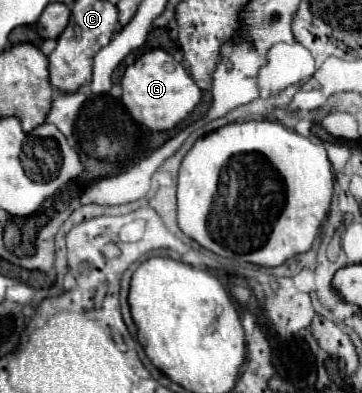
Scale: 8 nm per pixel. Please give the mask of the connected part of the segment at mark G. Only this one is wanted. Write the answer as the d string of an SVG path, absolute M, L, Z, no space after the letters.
M152 49L144 53L134 65L126 69L120 85L122 103L126 105L130 115L152 131L166 131L176 127L182 119L188 117L188 113L192 113L192 109L202 99L200 87L188 75L184 65L164 49Z

